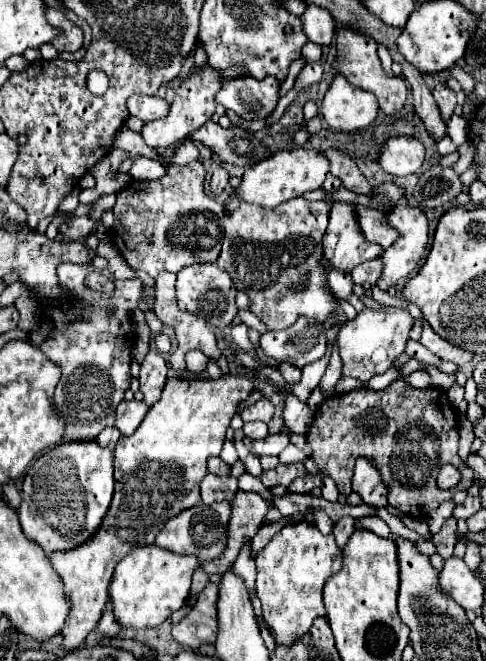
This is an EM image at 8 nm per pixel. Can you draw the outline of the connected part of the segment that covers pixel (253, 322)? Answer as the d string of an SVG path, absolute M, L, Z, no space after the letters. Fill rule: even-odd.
M240 310L238 316L242 318L242 322L244 322L248 328L252 328L252 330L256 330L256 332L260 332L260 334L268 332L268 326L264 326L264 322L260 322L252 312L248 312L248 310Z

